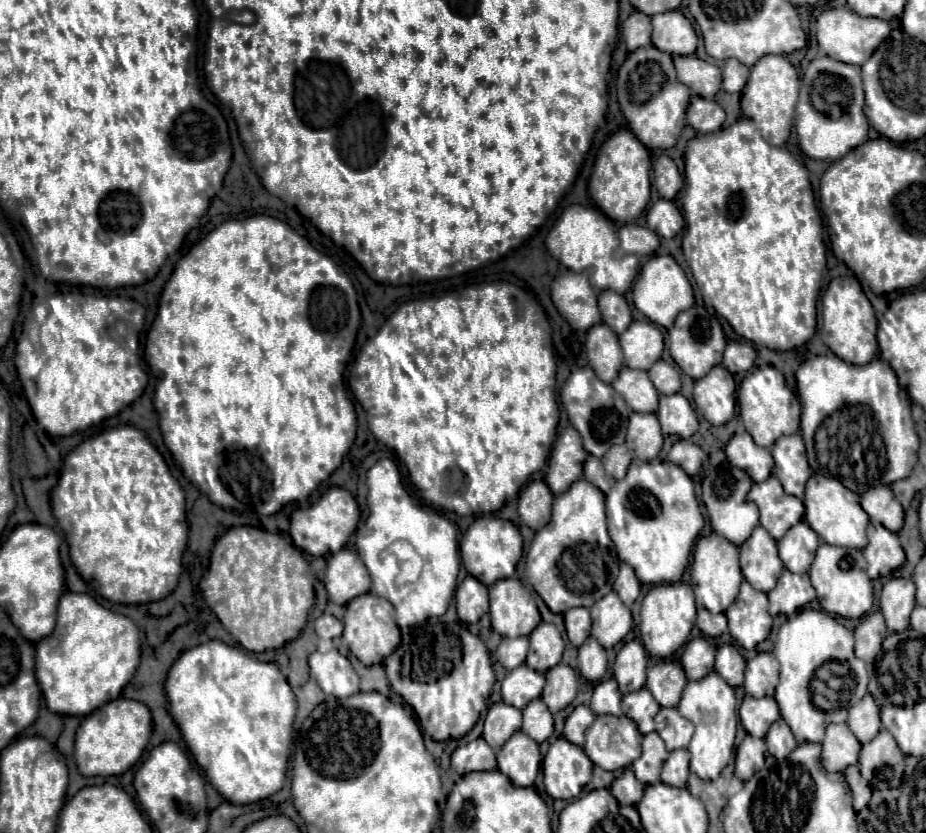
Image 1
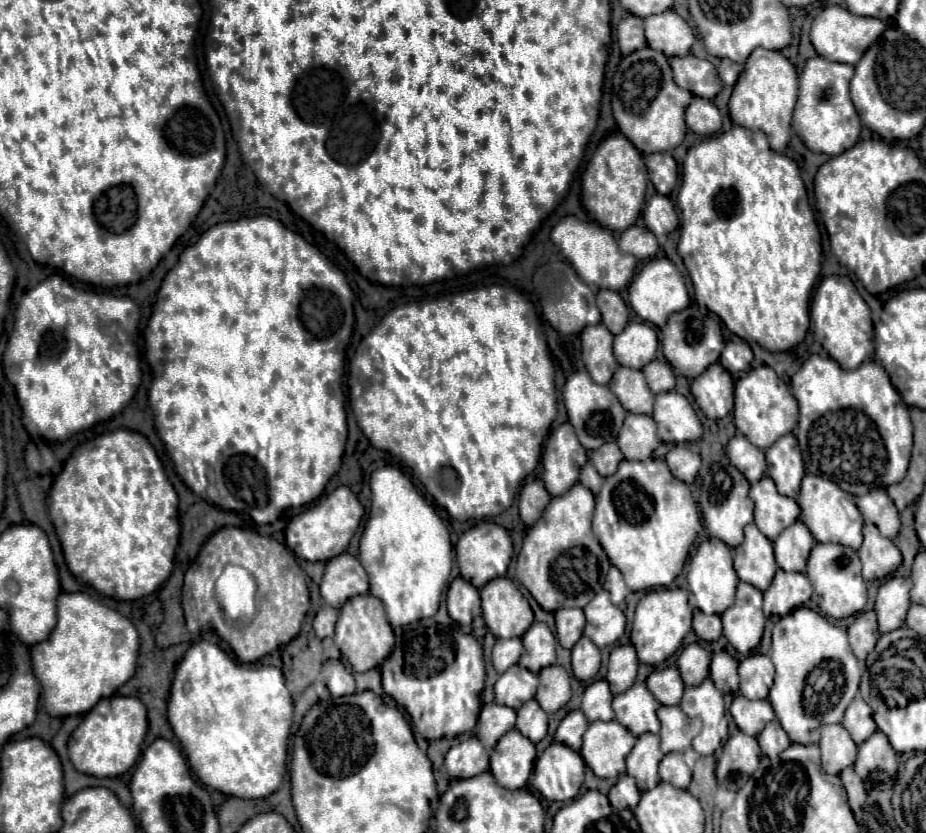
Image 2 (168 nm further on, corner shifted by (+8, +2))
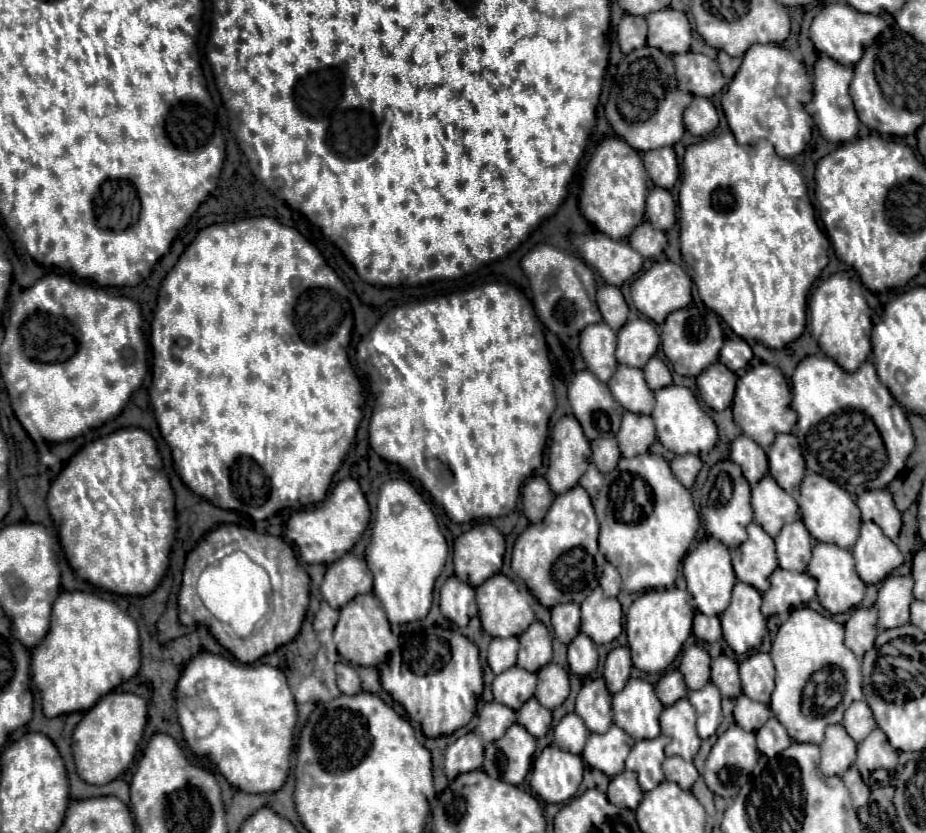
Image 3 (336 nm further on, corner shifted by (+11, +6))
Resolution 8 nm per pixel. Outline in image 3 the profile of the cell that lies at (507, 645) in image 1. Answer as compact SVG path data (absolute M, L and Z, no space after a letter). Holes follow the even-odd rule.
M516 637L492 639L492 643L488 647L488 665L498 675L516 665L516 655L518 655L518 639Z

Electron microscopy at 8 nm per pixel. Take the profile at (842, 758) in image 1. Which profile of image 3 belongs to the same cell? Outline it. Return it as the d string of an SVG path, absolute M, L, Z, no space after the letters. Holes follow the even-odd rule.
M830 725L826 727L826 739L820 745L822 759L820 769L824 775L838 775L842 777L846 769L856 759L856 743L846 735L846 729L842 725Z

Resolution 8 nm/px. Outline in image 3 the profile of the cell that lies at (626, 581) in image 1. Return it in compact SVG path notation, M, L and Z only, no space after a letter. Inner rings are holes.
M606 563L604 571L602 571L600 587L604 589L604 595L610 595L610 597L616 597L620 591L620 575L618 575L616 567L612 567L610 563Z

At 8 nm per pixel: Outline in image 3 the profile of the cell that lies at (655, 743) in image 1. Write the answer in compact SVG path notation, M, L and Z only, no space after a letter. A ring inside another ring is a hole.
M658 735L656 739L636 741L636 745L632 747L626 759L626 769L638 775L638 783L642 791L652 791L658 783L664 781L664 773L662 773L662 761L666 759L664 747L666 747L664 735Z

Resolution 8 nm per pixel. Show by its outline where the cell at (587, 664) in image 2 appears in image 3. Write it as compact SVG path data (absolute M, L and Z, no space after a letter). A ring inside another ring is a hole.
M578 633L568 645L568 665L576 675L588 675L598 665L598 651L594 641L588 635Z

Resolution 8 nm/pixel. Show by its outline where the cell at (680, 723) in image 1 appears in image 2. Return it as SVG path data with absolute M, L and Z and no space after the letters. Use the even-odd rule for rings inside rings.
M659 707L657 717L661 721L661 751L689 751L691 739L697 735L697 723L687 719L687 715L679 707Z

